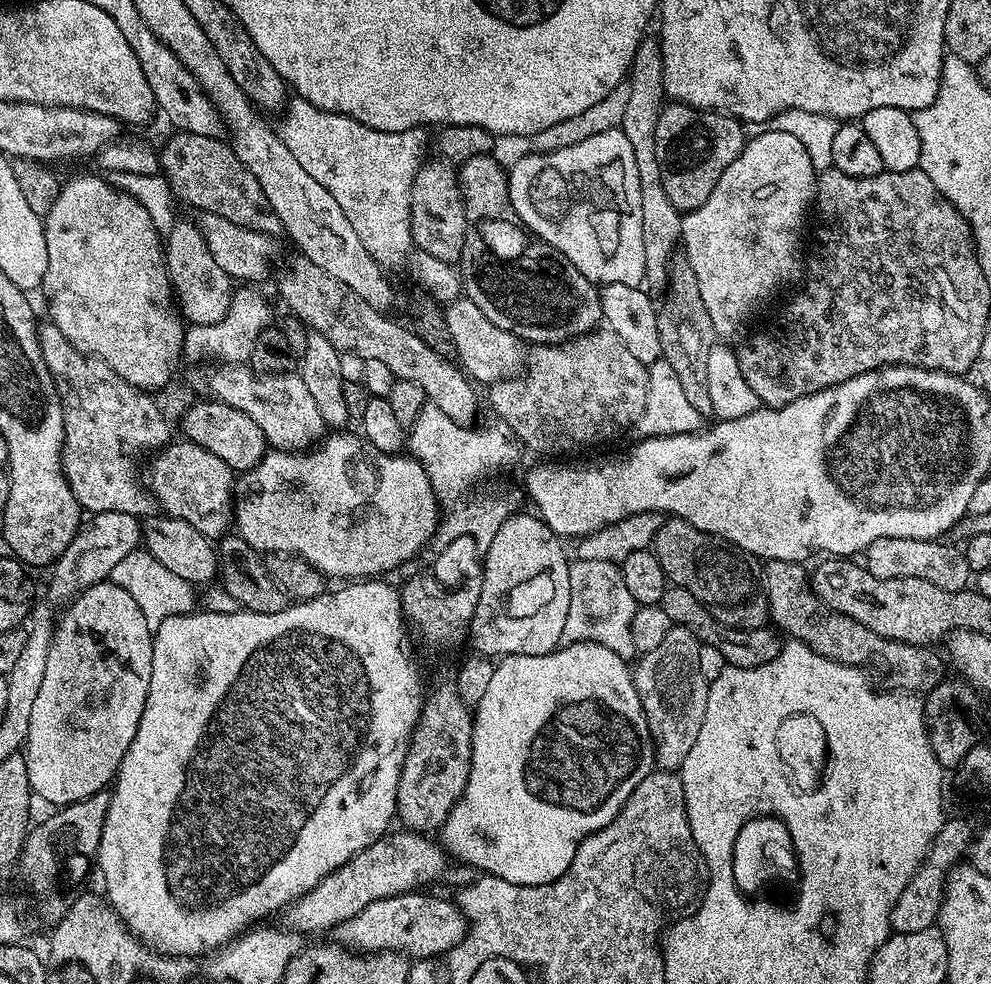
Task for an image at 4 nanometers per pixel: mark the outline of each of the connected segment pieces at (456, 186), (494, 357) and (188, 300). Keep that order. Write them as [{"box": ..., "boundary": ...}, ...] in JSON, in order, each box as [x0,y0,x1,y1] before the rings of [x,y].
[{"box":[410,158,470,265],"boundary":[[[439,158],[430,160],[421,163],[418,174],[414,174],[414,186],[410,194],[412,242],[426,254],[455,265],[466,246],[464,235],[467,237],[470,232],[464,217],[464,195],[460,192],[460,177],[453,165]]]},{"box":[444,298,525,386],"boundary":[[[459,298],[448,302],[444,308],[444,321],[446,326],[450,326],[455,355],[460,355],[459,367],[477,385],[491,386],[499,380],[511,379],[517,375],[515,372],[519,368],[521,371],[525,367],[525,341],[519,340],[514,334],[498,330],[498,326],[494,326],[494,322],[490,322],[490,318],[486,318],[486,314],[482,314],[482,310],[478,310],[472,300]]]},{"box":[166,219,234,325],"boundary":[[[177,219],[166,234],[166,263],[168,277],[172,279],[174,299],[181,317],[189,325],[216,323],[224,317],[231,304],[234,281],[214,262],[214,254],[206,246],[199,223]]]}]

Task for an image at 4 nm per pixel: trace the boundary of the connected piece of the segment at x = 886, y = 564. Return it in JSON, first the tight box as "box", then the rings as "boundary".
{"box":[862,538,974,592],"boundary":[[[878,538],[864,549],[862,563],[874,578],[923,578],[926,582],[934,582],[934,586],[942,586],[942,590],[963,592],[969,587],[974,573],[963,551],[944,543],[943,539]]]}

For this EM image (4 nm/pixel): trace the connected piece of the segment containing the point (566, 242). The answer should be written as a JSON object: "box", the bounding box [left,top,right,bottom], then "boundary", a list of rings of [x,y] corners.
{"box":[507,128,646,286],"boundary":[[[619,128],[594,134],[578,146],[543,154],[527,154],[507,169],[508,193],[516,220],[533,237],[554,246],[587,280],[597,286],[622,282],[622,286],[644,284],[646,249],[642,247],[642,190],[638,186],[638,165],[626,134]]]}

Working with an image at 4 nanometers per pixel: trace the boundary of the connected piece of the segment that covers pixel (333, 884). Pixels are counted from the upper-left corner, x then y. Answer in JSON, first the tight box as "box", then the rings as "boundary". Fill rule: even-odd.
{"box":[282,831,450,934],"boundary":[[[399,831],[381,836],[370,846],[366,846],[366,850],[354,854],[350,862],[338,866],[338,870],[322,878],[318,886],[289,904],[282,913],[283,927],[300,934],[324,932],[327,928],[329,931],[346,922],[346,918],[358,914],[358,910],[366,910],[370,902],[378,902],[382,898],[397,896],[413,889],[420,890],[428,886],[424,884],[434,883],[450,863],[445,849],[437,841],[436,845],[431,835]]]}

